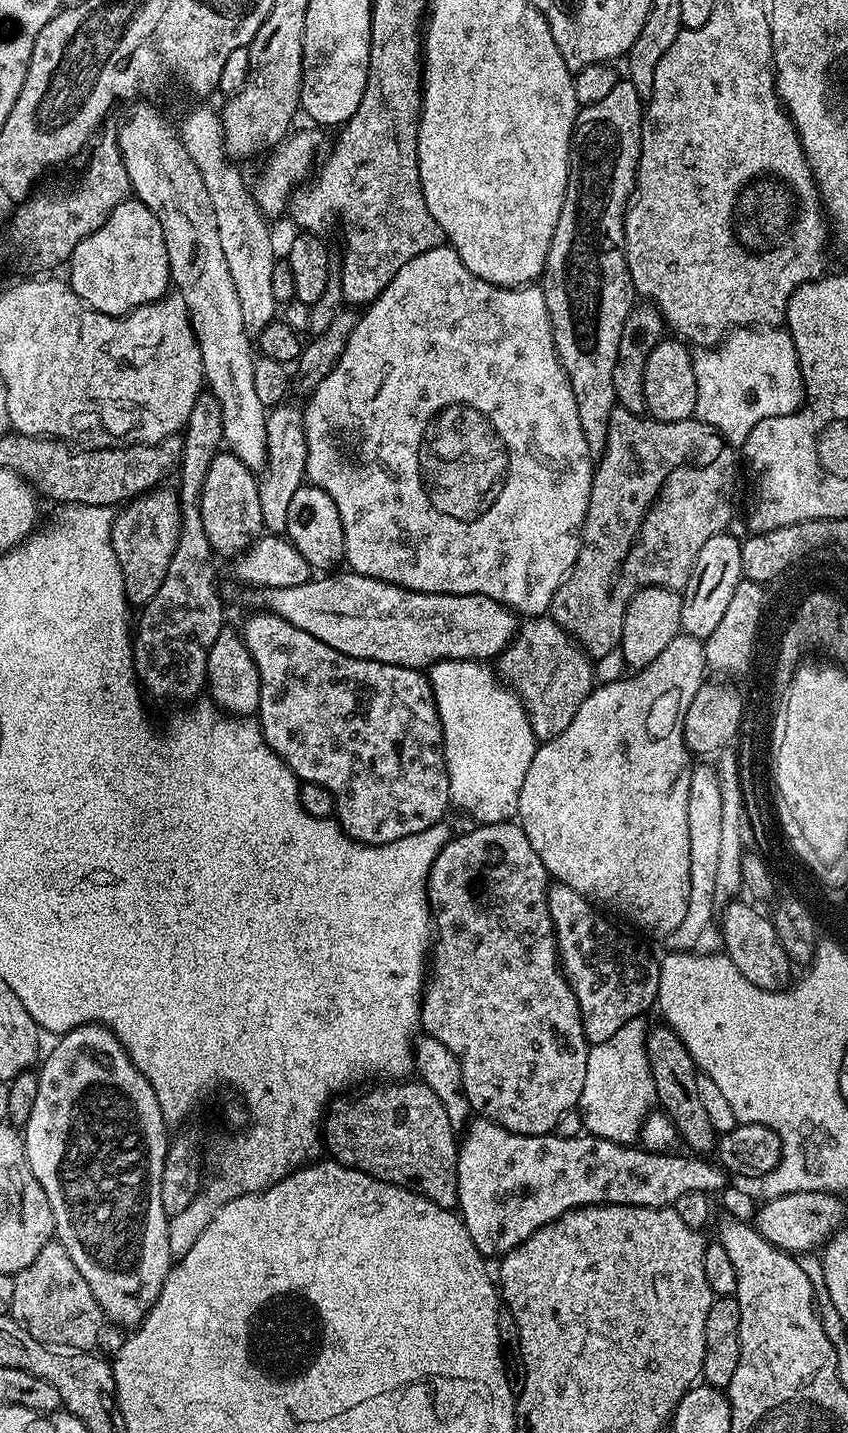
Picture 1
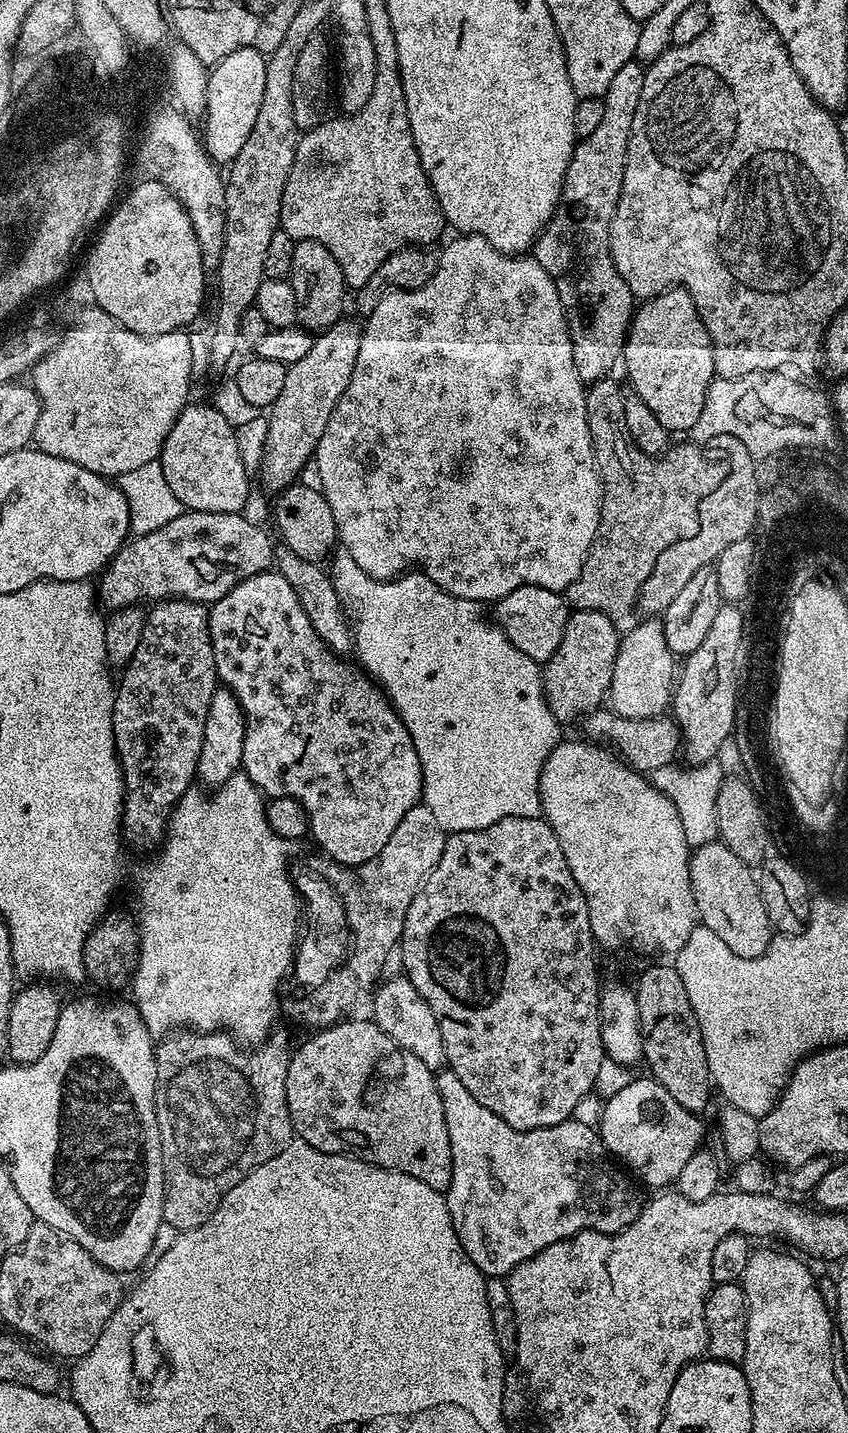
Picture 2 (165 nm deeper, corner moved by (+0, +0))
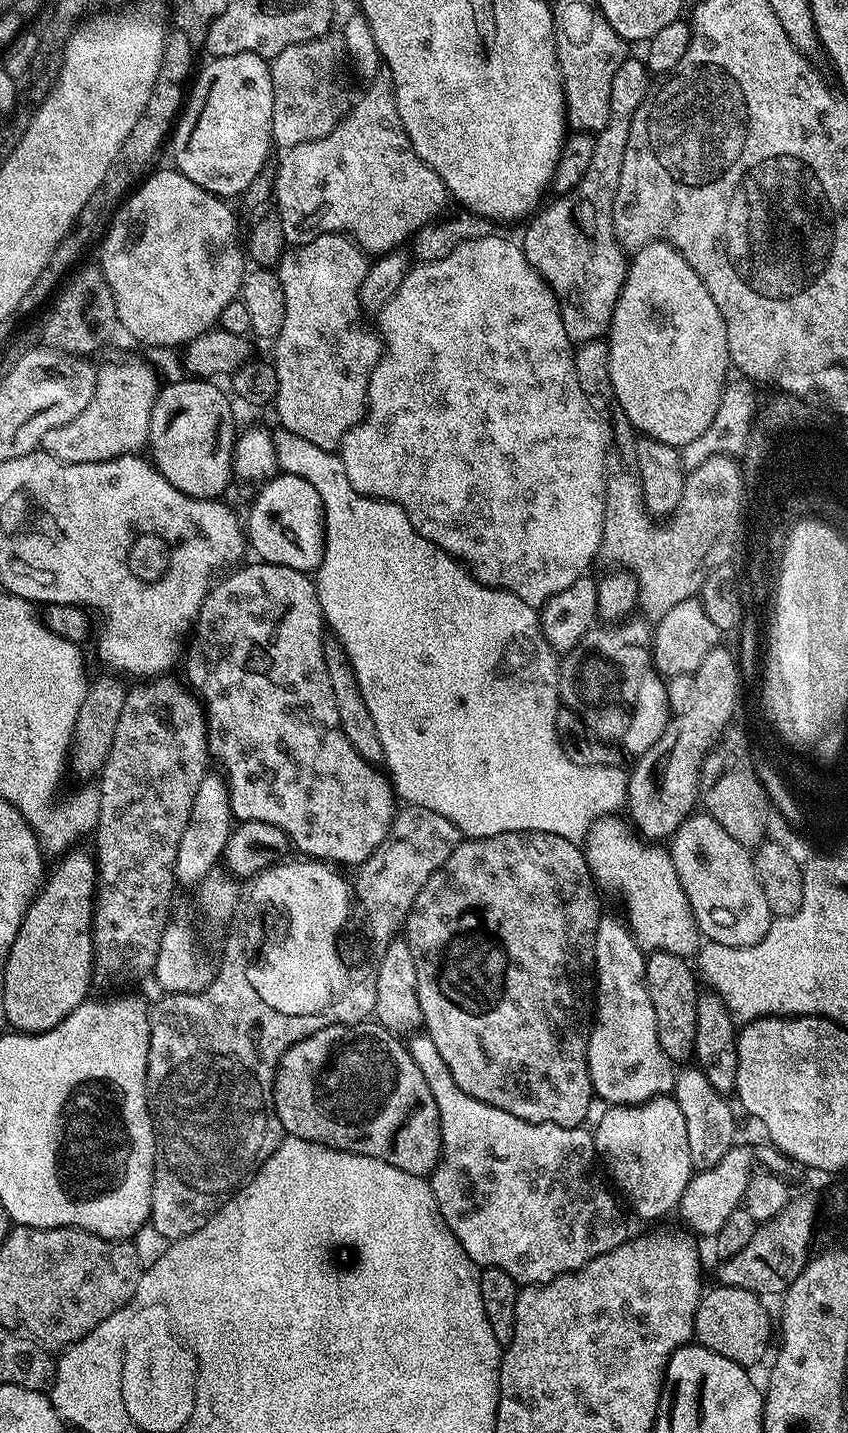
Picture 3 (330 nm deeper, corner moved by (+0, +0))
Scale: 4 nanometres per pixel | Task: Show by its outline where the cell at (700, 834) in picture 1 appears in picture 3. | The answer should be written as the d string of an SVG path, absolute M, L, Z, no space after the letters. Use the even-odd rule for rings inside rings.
M283 430L277 431L272 440L279 471L290 476L306 478L306 482L310 482L310 486L314 486L314 490L318 490L322 498L324 557L314 572L319 610L331 635L344 647L350 666L354 670L354 678L358 680L358 690L366 702L366 710L370 710L370 718L374 718L374 727L377 728L378 738L382 741L383 763L388 764L386 772L395 795L405 805L422 806L426 810L434 810L434 814L442 814L442 818L450 818L456 829L468 838L507 832L545 832L558 834L572 844L580 844L588 837L590 826L601 816L619 813L628 802L629 773L625 769L623 772L622 769L616 768L617 766L587 768L566 755L557 734L556 716L562 709L558 690L560 665L557 653L544 641L539 611L504 588L492 588L483 584L449 552L422 538L422 534L414 530L410 518L406 518L402 506L389 500L380 500L376 496L358 494L358 490L350 486L344 463L335 451L322 450L314 446L314 442L306 442L306 438L298 438L298 434Z

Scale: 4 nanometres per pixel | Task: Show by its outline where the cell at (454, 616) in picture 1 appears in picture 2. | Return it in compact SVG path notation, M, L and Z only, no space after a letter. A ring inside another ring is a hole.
M523 584L518 586L518 590L510 590L510 594L495 601L494 608L495 623L504 631L506 638L510 638L510 642L522 650L522 654L537 662L547 662L554 650L558 650L558 642L562 642L570 615L570 605L561 593Z

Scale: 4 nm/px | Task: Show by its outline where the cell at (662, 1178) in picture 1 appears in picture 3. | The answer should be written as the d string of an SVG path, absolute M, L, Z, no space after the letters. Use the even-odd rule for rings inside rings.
M426 1034L416 1035L411 1037L413 1040L407 1041L408 1053L414 1058L418 1070L422 1070L422 1078L426 1078L426 1086L430 1086L430 1094L434 1094L434 1102L438 1106L438 1118L440 1119L440 1160L430 1174L432 1193L438 1202L438 1210L442 1214L446 1226L450 1226L450 1230L454 1234L454 1238L458 1238L462 1250L466 1250L468 1257L477 1266L506 1270L506 1274L510 1274L510 1278L514 1278L517 1285L520 1286L548 1284L555 1276L578 1270L587 1260L598 1258L629 1239L628 1224L624 1221L623 1210L616 1205L616 1200L612 1197L613 1189L611 1187L608 1189L604 1185L603 1178L596 1173L598 1155L593 1133L587 1127L563 1128L557 1124L526 1122L522 1118L514 1118L514 1114L506 1114L506 1110L498 1110L486 1102L478 1102L478 1098L470 1098L470 1094L466 1094L466 1090L462 1090L454 1082L454 1074L450 1074L450 1066L446 1066L446 1062L442 1062L442 1054L438 1054L431 1038Z

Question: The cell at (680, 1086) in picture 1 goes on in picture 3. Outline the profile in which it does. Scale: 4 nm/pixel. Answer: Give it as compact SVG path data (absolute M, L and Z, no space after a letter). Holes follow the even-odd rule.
M670 952L651 953L644 962L644 984L648 987L650 1002L654 1006L658 1042L662 1046L662 1050L666 1050L666 1054L673 1062L691 1061L694 1056L698 997L698 989L696 990L698 976L693 965L685 957L675 956Z

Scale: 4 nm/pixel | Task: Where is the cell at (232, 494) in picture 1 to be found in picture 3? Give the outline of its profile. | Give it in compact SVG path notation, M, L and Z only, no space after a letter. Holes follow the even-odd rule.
M184 378L176 380L159 389L156 401L150 414L150 430L148 431L147 447L152 448L150 459L156 469L182 494L215 500L223 497L228 483L234 480L232 469L232 449L238 435L238 428L232 425L232 404L229 393L219 388L219 383L208 378Z

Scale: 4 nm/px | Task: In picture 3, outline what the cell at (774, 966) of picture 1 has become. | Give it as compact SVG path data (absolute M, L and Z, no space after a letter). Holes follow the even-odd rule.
M700 810L686 817L678 826L678 830L670 837L670 851L674 870L678 870L682 890L686 890L686 898L692 907L696 925L711 943L749 948L762 942L762 938L766 938L774 917L756 873L753 853L745 845L730 838L730 834L726 834L724 827L713 816L708 815L707 811Z

